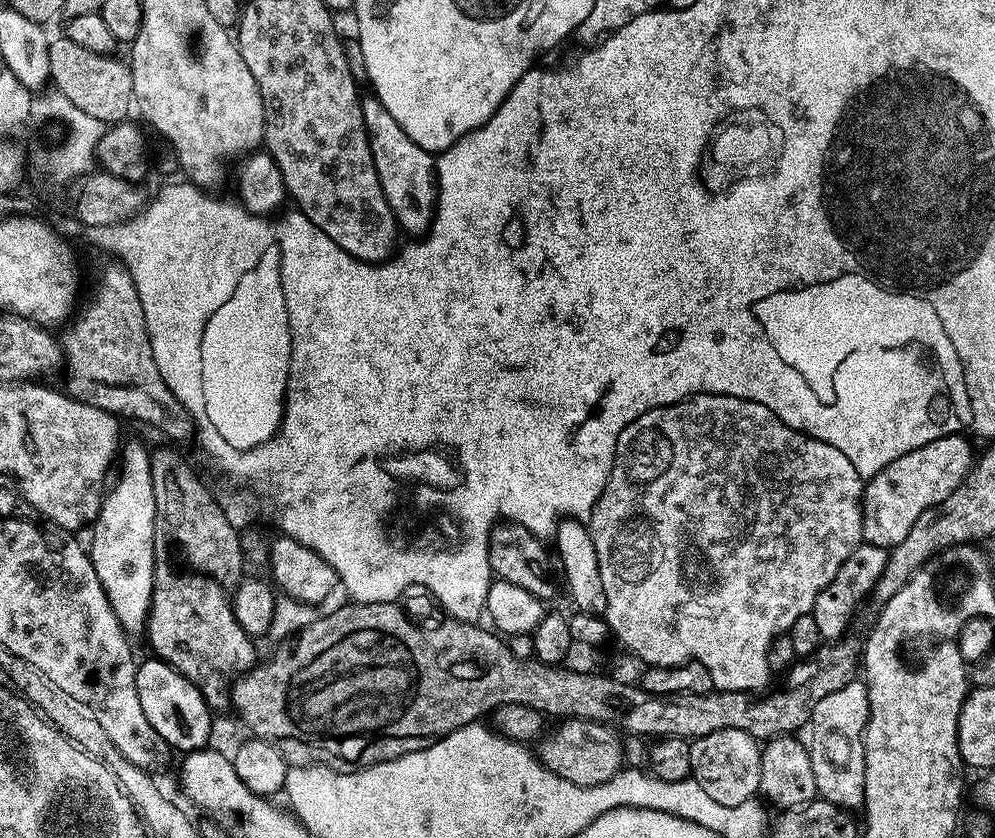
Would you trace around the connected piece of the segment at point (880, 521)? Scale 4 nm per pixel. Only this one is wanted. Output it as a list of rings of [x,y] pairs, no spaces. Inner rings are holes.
[[[967,435],[943,436],[934,442],[926,442],[918,450],[896,455],[894,462],[878,474],[867,477],[862,488],[862,530],[863,543],[891,550],[910,534],[910,526],[927,508],[950,498],[954,490],[968,477],[974,463],[973,441]]]

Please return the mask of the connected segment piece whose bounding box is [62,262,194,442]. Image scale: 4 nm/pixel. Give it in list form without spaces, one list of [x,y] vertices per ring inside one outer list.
[[[112,263],[116,264],[108,264],[101,270],[92,297],[85,304],[83,301],[78,315],[63,329],[62,368],[68,371],[66,391],[75,400],[98,406],[117,418],[141,420],[165,432],[172,439],[169,441],[180,442],[176,440],[188,440],[191,436],[193,439],[192,416],[174,398],[162,374],[158,374],[134,278],[123,263]]]

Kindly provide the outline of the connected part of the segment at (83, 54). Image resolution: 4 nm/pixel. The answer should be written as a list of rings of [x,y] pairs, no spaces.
[[[63,38],[53,39],[48,46],[51,83],[66,94],[74,106],[85,114],[98,118],[107,126],[127,121],[134,108],[132,69],[127,63],[116,60],[115,55],[103,56],[86,50],[75,42]]]

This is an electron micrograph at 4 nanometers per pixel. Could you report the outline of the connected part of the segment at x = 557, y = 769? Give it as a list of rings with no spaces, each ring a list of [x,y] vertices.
[[[571,718],[563,719],[559,724],[561,726],[556,730],[551,729],[541,737],[536,755],[560,780],[574,782],[576,788],[599,788],[602,782],[614,778],[625,767],[621,737],[609,725]]]

